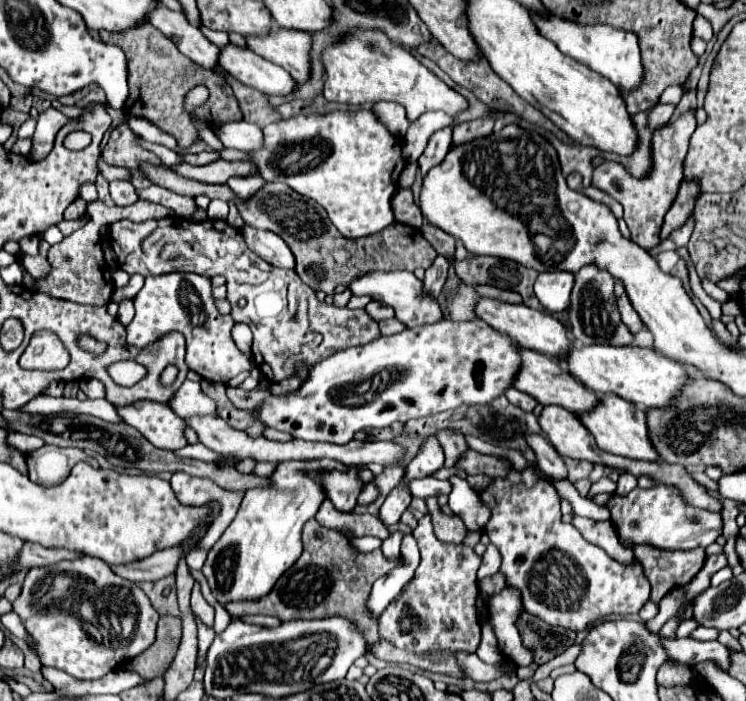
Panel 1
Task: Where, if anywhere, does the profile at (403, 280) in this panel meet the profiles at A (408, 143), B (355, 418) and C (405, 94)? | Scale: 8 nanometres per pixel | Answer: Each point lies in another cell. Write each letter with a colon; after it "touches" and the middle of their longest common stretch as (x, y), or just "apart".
A: apart
B: touches (427, 323)
C: apart

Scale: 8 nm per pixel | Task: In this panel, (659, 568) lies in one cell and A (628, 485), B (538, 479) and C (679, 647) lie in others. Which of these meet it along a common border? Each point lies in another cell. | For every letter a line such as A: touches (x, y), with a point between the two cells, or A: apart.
A: apart
B: touches (645, 575)
C: apart

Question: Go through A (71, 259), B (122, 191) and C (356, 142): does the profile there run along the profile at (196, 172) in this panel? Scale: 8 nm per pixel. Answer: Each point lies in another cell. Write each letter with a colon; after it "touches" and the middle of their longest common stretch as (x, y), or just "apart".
A: apart
B: apart
C: touches (255, 166)

